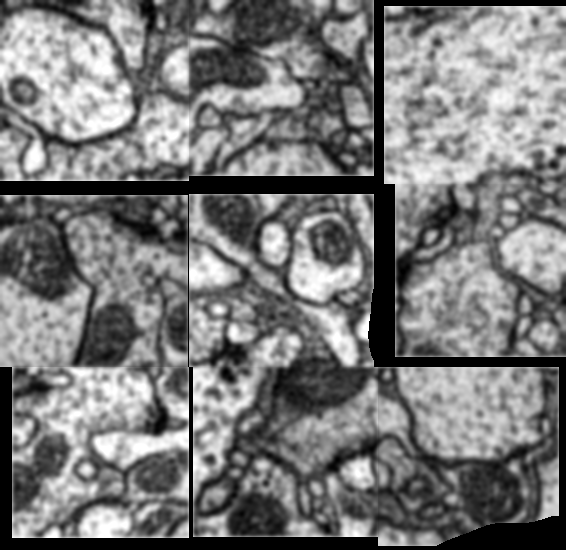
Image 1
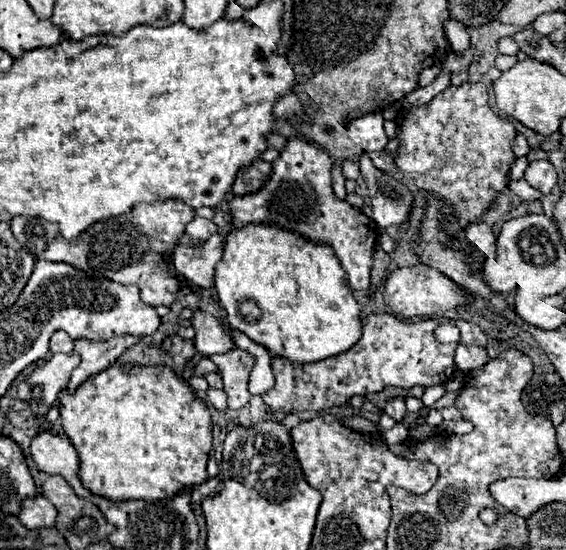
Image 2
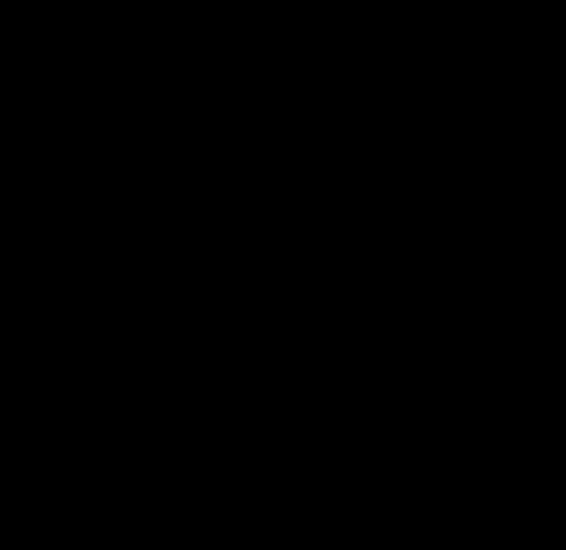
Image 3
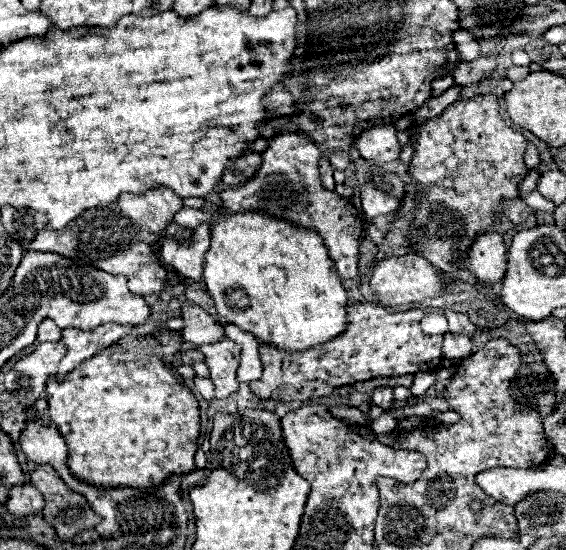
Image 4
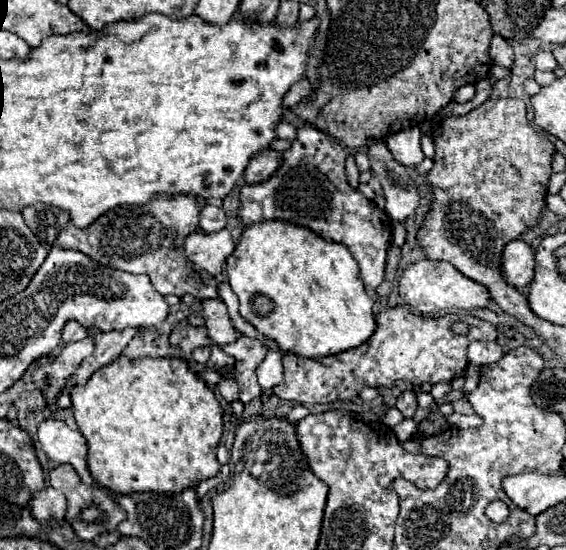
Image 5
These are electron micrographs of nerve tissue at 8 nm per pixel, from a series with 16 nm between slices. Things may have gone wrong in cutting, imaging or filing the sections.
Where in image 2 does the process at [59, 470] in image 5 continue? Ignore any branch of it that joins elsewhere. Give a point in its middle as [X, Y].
[79, 521]

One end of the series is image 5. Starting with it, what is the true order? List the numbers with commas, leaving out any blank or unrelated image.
5, 1, 2, 4

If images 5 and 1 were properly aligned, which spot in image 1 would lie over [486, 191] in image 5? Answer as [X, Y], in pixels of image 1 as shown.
[453, 334]

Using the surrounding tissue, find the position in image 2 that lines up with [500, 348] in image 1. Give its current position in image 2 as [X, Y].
[496, 188]

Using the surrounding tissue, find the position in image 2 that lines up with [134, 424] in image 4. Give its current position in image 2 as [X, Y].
[146, 435]

